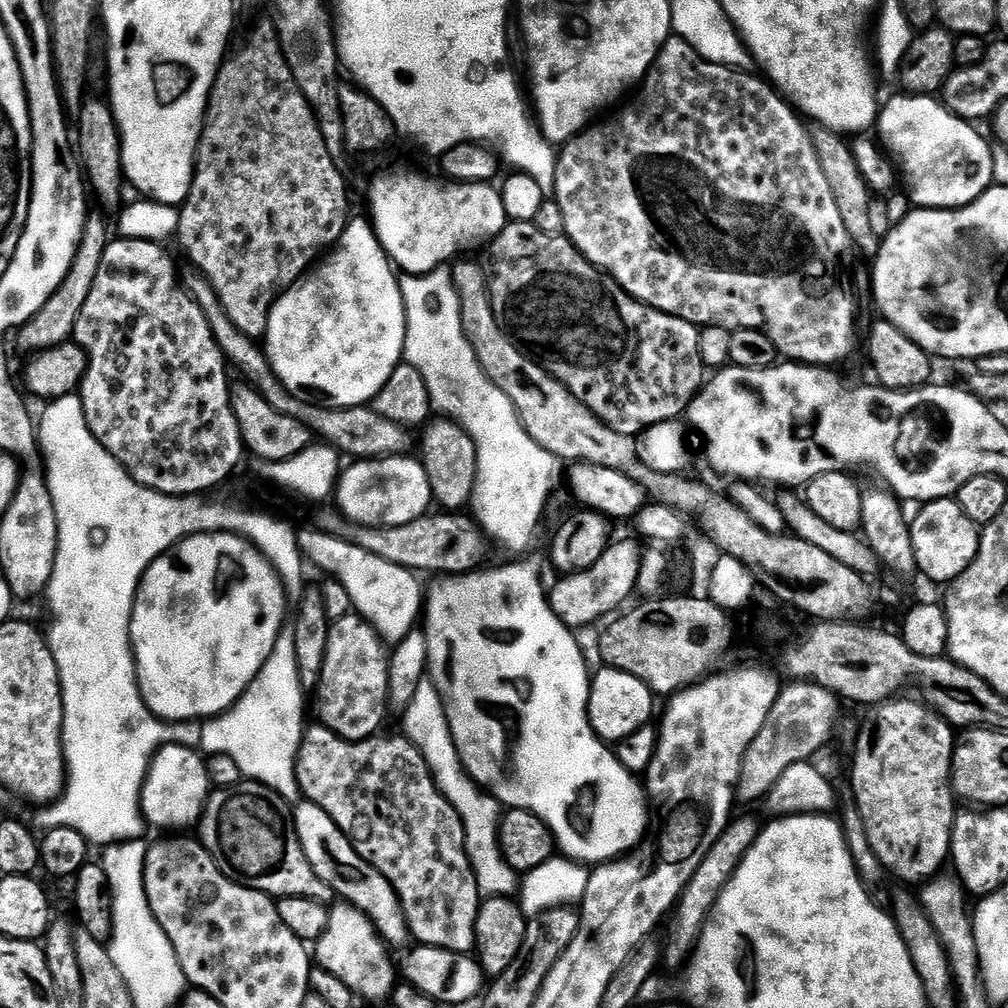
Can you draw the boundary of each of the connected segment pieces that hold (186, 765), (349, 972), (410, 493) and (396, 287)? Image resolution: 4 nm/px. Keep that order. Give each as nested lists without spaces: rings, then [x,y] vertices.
[[[168,744],[157,752],[148,769],[144,789],[140,792],[140,809],[151,827],[153,824],[156,828],[188,828],[199,818],[200,811],[205,811],[209,795],[205,757],[196,748]]]
[[[347,902],[334,904],[328,908],[328,928],[314,944],[315,963],[344,982],[359,999],[387,1001],[398,983],[389,949],[366,914]]]
[[[407,454],[387,455],[374,460],[357,459],[339,474],[338,487],[334,492],[339,511],[354,524],[362,524],[366,528],[389,528],[390,526],[406,526],[406,522],[414,522],[419,516],[433,507],[434,497],[430,478],[426,474],[423,463]]]
[[[353,219],[331,251],[315,267],[305,272],[295,284],[291,284],[287,290],[277,295],[276,301],[272,303],[272,309],[268,312],[268,330],[262,337],[262,348],[267,355],[268,363],[272,365],[272,372],[289,392],[309,402],[319,402],[329,408],[359,408],[371,405],[375,401],[376,396],[382,390],[382,386],[386,386],[390,374],[394,374],[394,370],[404,360],[407,314],[403,304],[401,281],[398,276],[396,280],[395,275],[397,276],[394,265],[385,255],[384,249],[381,248],[371,223],[367,219]]]

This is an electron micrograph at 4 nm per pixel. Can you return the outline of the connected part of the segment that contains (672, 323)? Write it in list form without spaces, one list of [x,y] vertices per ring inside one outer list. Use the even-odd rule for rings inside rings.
[[[509,222],[502,230],[502,234],[498,234],[492,239],[491,244],[487,245],[488,264],[490,276],[495,282],[494,288],[504,295],[504,300],[508,303],[508,317],[503,317],[502,327],[509,337],[517,345],[523,346],[529,353],[537,354],[541,352],[548,360],[561,360],[578,379],[584,383],[584,392],[582,396],[585,401],[592,402],[597,396],[598,399],[608,399],[610,403],[616,404],[616,408],[612,408],[609,412],[601,411],[599,413],[600,421],[609,424],[618,434],[626,434],[633,438],[639,437],[645,429],[654,427],[658,423],[666,423],[668,421],[679,421],[685,415],[690,406],[690,402],[696,397],[696,393],[700,391],[705,383],[704,376],[704,360],[700,357],[700,332],[701,329],[697,325],[686,322],[677,316],[671,316],[665,312],[659,312],[657,308],[649,308],[647,304],[640,303],[639,300],[632,299],[627,292],[622,291],[618,287],[615,280],[609,278],[599,268],[586,259],[576,247],[572,245],[571,240],[567,236],[551,236],[550,234],[542,234],[542,230],[538,230],[535,223],[532,222]]]

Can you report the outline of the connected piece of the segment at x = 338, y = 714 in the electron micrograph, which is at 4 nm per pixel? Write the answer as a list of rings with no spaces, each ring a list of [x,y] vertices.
[[[349,614],[331,621],[319,683],[314,689],[316,708],[320,711],[319,723],[342,740],[364,742],[380,724],[376,711],[388,684],[389,661],[384,654],[385,645],[375,630],[361,616]]]

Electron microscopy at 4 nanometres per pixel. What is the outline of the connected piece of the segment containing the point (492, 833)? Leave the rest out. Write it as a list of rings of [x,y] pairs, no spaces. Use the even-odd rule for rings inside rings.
[[[425,686],[417,690],[416,701],[409,706],[408,713],[404,716],[404,728],[409,743],[415,745],[424,763],[428,765],[436,791],[447,800],[460,819],[464,828],[464,853],[468,856],[468,865],[476,876],[476,885],[481,893],[488,898],[515,897],[518,892],[518,873],[505,862],[500,849],[502,805],[495,796],[483,791],[475,780],[471,780],[460,765],[448,730],[448,720],[444,717],[444,706],[431,687]]]

